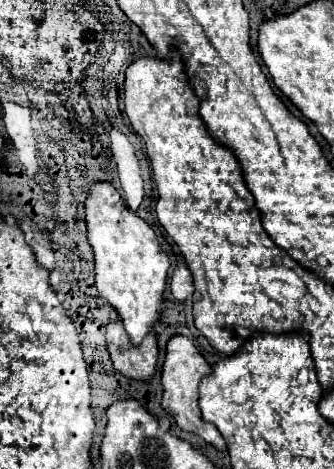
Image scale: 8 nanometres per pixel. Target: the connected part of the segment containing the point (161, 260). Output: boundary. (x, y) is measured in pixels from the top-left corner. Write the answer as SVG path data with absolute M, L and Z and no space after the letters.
M94 181L88 187L84 207L88 243L94 249L96 261L96 289L100 297L104 297L118 311L126 333L130 335L132 343L138 345L150 331L152 323L158 319L158 301L162 299L170 267L168 255L162 251L152 227L142 217L138 217L136 211L124 205L124 199L108 181Z

